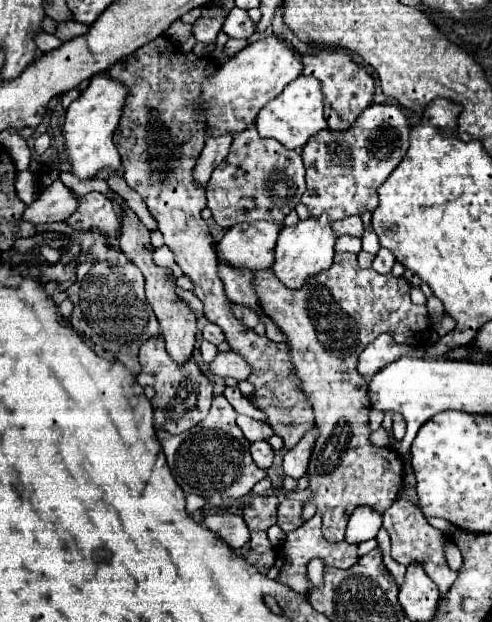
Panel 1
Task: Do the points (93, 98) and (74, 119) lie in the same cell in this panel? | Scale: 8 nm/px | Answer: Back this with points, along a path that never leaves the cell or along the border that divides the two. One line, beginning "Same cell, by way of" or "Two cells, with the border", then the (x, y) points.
Same cell, by way of (81, 110)

